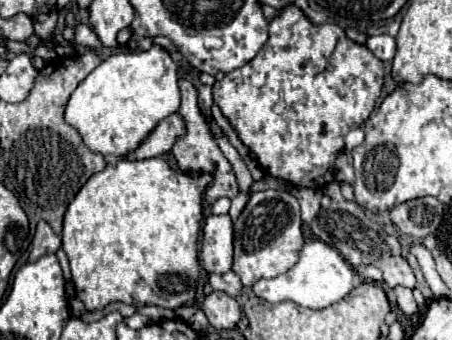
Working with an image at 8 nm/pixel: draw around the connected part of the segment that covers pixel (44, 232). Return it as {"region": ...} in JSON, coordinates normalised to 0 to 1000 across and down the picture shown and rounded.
{"region":[[[102,647],[84,653],[75,706],[71,706],[71,735],[66,735],[66,771],[80,771],[88,753],[106,741],[124,741],[133,729],[133,700],[119,688],[111,659]]]}

